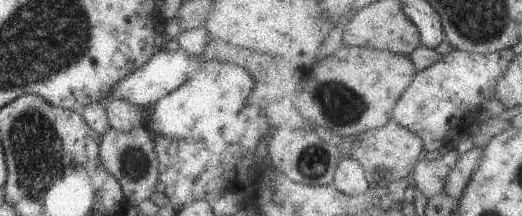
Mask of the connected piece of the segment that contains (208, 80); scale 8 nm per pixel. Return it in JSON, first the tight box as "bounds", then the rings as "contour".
{"bounds":[146,59,253,143],"contour":[[[205,59],[196,75],[153,103],[151,119],[146,119],[146,128],[167,139],[183,139],[187,143],[206,140],[210,134],[219,132],[246,105],[251,89],[253,79],[242,67]]]}

